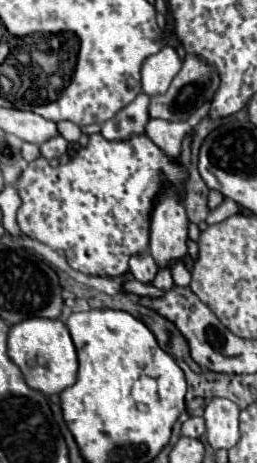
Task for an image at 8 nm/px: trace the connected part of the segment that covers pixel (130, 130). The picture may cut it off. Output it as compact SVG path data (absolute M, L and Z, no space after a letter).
M140 93L130 105L126 105L122 111L118 111L118 115L102 125L102 137L106 141L128 141L130 137L142 135L146 123L150 121L148 103L150 97L146 93Z

